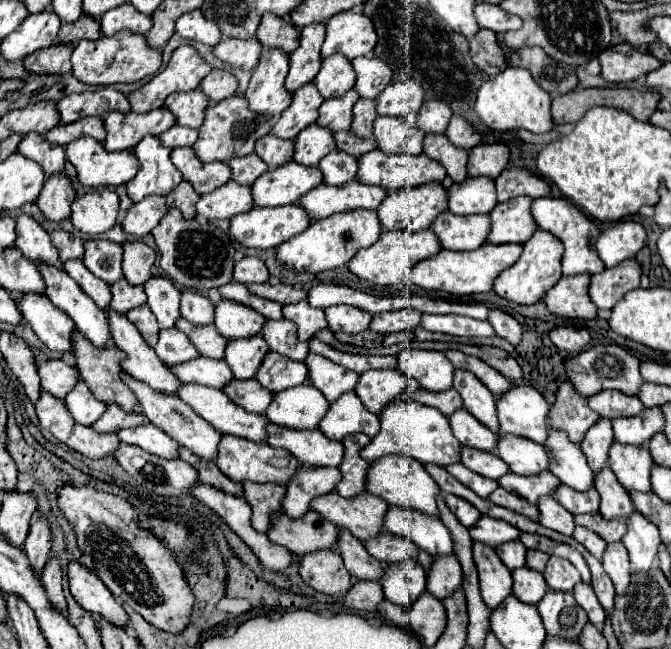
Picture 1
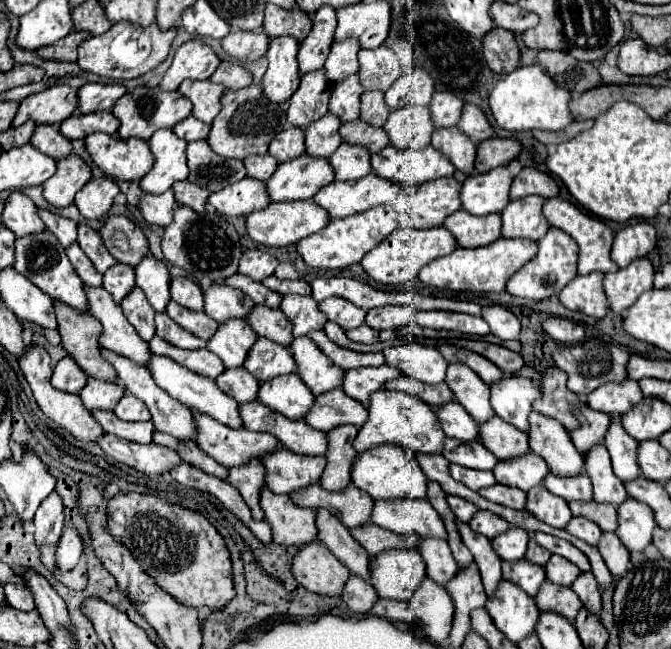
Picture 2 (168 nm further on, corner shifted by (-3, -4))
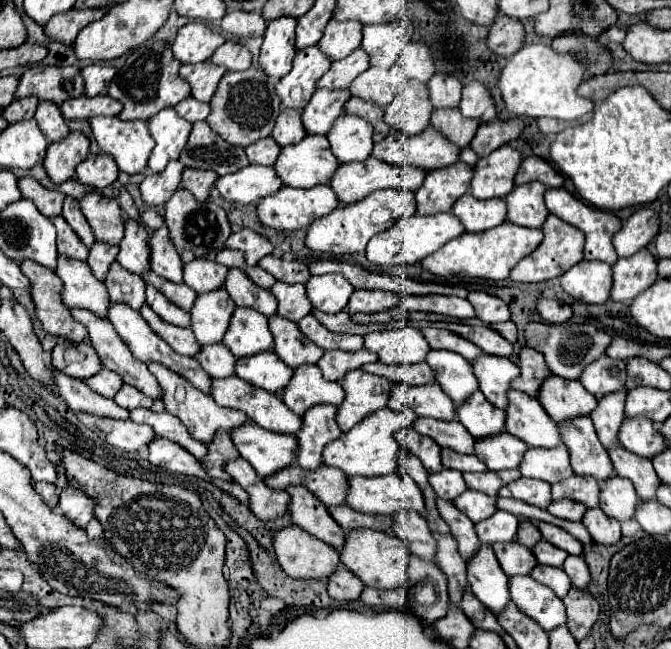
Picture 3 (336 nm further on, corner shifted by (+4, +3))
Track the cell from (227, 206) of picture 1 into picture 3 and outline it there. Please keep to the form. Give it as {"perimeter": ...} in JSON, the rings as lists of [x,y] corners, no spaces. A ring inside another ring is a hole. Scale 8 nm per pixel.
{"perimeter":[[[248,165],[236,173],[218,177],[216,189],[232,203],[258,203],[262,197],[276,193],[284,183],[270,165]]]}

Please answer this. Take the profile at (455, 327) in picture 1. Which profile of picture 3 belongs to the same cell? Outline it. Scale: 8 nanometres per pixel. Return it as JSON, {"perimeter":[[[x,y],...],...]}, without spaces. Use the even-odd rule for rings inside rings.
{"perimeter":[[[404,295],[400,307],[406,311],[426,311],[440,313],[456,319],[472,319],[474,309],[468,299],[446,297],[446,295]]]}

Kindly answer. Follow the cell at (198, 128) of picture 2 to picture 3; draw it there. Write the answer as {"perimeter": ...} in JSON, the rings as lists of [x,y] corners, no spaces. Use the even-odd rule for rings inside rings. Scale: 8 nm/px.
{"perimeter":[[[194,97],[182,99],[174,109],[178,111],[180,117],[184,117],[190,123],[202,121],[202,119],[206,119],[210,115],[210,105],[208,103],[202,103],[202,101],[196,101]]]}

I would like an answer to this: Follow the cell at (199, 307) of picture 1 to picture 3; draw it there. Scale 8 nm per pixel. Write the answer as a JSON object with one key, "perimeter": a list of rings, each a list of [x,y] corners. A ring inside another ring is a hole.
{"perimeter":[[[166,225],[152,231],[148,245],[152,271],[160,277],[166,277],[168,281],[182,281],[182,259],[176,245],[170,241]]]}

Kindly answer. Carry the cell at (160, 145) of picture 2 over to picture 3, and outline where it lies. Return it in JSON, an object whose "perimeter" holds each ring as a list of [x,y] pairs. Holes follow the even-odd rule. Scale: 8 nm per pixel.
{"perimeter":[[[166,107],[148,121],[148,127],[150,135],[156,141],[156,147],[148,161],[148,169],[152,173],[160,173],[170,159],[180,157],[180,151],[188,141],[192,125],[186,119],[178,117],[172,107]]]}

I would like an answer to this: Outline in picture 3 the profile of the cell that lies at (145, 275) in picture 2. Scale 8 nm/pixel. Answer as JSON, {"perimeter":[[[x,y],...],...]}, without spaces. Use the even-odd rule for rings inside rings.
{"perimeter":[[[126,219],[124,221],[124,237],[120,241],[120,251],[116,261],[130,269],[132,273],[142,275],[142,271],[150,269],[150,253],[148,253],[148,231],[142,223],[138,223],[136,219]]]}

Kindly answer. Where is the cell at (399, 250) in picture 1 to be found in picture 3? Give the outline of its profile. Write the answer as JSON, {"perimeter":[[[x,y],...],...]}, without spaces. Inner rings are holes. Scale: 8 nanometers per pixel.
{"perimeter":[[[436,213],[436,215],[410,215],[406,219],[396,221],[390,229],[380,235],[374,235],[368,243],[366,257],[376,265],[402,265],[402,263],[418,263],[430,253],[438,251],[450,239],[462,235],[466,229],[454,213]]]}

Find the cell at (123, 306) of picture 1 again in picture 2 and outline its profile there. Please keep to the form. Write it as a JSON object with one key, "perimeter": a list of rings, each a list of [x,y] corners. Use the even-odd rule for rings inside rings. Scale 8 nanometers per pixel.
{"perimeter":[[[117,264],[103,274],[103,288],[113,296],[117,304],[121,304],[135,286],[135,270],[127,264]]]}

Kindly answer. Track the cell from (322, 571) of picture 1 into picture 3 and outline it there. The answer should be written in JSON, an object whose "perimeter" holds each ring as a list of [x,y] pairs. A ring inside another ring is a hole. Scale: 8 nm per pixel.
{"perimeter":[[[296,525],[274,531],[274,551],[284,573],[294,579],[328,577],[340,563],[334,547],[312,537]]]}

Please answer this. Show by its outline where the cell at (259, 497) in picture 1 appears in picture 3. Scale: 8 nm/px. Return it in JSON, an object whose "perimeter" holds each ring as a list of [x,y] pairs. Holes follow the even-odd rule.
{"perimeter":[[[218,429],[214,439],[208,443],[208,453],[206,457],[200,459],[200,465],[210,477],[220,477],[228,481],[230,475],[224,473],[222,465],[234,457],[238,457],[238,451],[234,451],[234,443],[230,441],[230,435],[224,429]]]}

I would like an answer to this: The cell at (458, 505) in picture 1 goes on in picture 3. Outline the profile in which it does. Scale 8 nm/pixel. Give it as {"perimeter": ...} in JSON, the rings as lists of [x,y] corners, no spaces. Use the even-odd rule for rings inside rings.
{"perimeter":[[[442,469],[438,473],[430,473],[428,481],[436,491],[436,495],[448,501],[454,501],[454,497],[458,497],[462,491],[468,489],[466,483],[462,481],[462,473],[458,473],[456,469]]]}

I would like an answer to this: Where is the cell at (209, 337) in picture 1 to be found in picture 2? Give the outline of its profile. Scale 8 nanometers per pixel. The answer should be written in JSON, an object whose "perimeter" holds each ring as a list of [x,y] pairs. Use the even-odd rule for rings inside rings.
{"perimeter":[[[169,302],[167,314],[171,320],[175,320],[181,328],[185,328],[187,332],[195,334],[201,340],[211,340],[211,336],[217,332],[219,324],[209,320],[209,316],[205,316],[205,312],[189,312],[187,308],[181,308],[179,304]]]}

